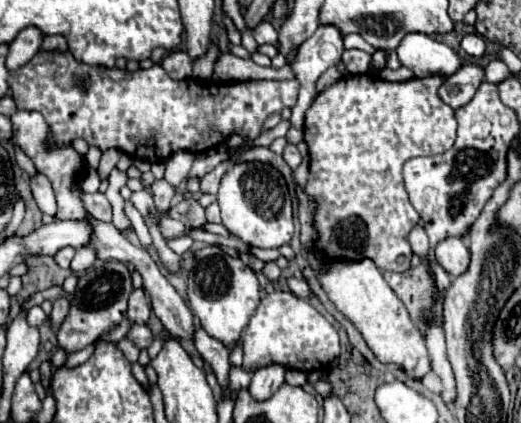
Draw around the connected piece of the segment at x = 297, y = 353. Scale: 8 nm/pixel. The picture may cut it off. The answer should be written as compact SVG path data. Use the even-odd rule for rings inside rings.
M271 292L265 294L255 314L243 332L243 368L261 368L265 364L281 364L295 370L323 370L329 362L339 356L337 330L303 298L293 292Z

